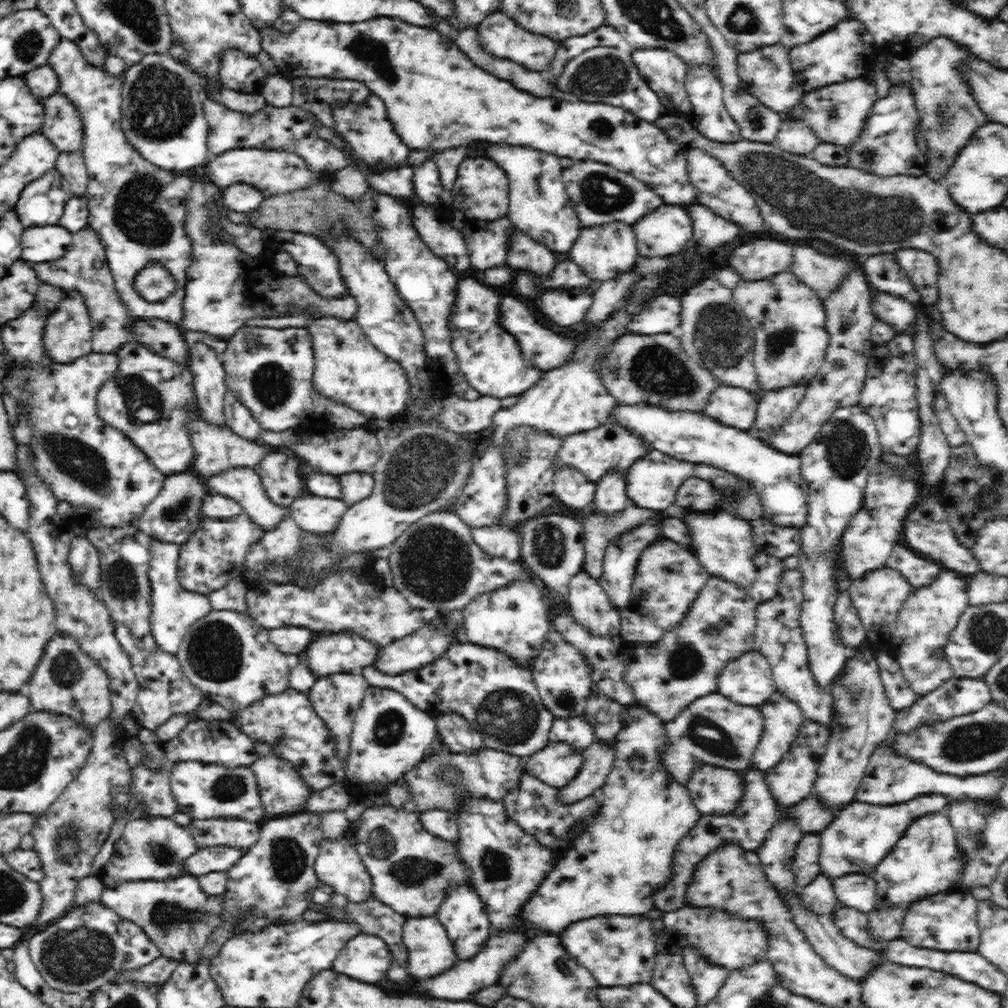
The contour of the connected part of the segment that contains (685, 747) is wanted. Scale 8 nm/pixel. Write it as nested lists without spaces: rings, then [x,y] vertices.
[[[706,694],[685,706],[674,719],[662,722],[664,738],[656,750],[656,765],[672,782],[687,788],[692,775],[702,765],[744,770],[751,766],[752,754],[764,732],[764,719],[756,706],[744,706],[718,694]]]

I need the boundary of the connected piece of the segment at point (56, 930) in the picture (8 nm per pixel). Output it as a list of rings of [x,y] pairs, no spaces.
[[[94,903],[80,910],[70,910],[55,922],[30,932],[23,943],[28,944],[28,953],[48,985],[75,997],[86,990],[100,989],[112,983],[121,969],[132,969],[132,966],[140,966],[160,956],[156,946],[136,924]]]

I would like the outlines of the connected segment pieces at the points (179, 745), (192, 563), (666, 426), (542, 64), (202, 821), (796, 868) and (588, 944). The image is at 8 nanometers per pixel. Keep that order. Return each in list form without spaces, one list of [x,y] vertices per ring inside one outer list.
[[[195,716],[184,729],[164,744],[164,750],[166,757],[174,762],[200,760],[218,762],[222,766],[251,766],[262,758],[255,742],[233,722],[232,717],[226,720],[205,720]]]
[[[240,514],[228,520],[205,517],[200,528],[180,547],[179,581],[186,590],[208,594],[226,586],[237,576],[237,569],[244,563],[248,546],[260,538],[263,530],[249,517]]]
[[[617,405],[611,419],[627,430],[636,430],[651,444],[652,448],[670,457],[706,463],[720,469],[734,472],[749,480],[760,491],[764,515],[782,526],[800,528],[806,520],[808,488],[802,478],[801,461],[798,455],[786,454],[767,446],[749,431],[725,426],[707,414],[668,412],[660,407],[646,405]]]
[[[498,10],[489,13],[482,22],[478,24],[479,42],[488,52],[496,56],[510,58],[518,64],[523,64],[530,70],[536,70],[546,73],[548,66],[555,57],[557,41],[545,34],[536,34],[528,29],[524,29],[514,17],[510,17],[508,13]]]
[[[192,818],[190,829],[199,848],[229,844],[248,848],[258,840],[260,825],[241,818]]]
[[[805,833],[798,843],[790,862],[790,870],[798,886],[808,884],[816,874],[821,872],[819,865],[820,845],[815,833]]]
[[[600,914],[572,922],[556,934],[560,945],[584,966],[602,987],[651,983],[656,962],[657,930],[645,914]]]

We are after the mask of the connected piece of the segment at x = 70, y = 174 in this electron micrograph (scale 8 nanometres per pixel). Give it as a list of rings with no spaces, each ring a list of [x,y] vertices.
[[[78,151],[71,153],[61,152],[55,162],[55,167],[68,182],[74,196],[84,199],[89,176],[83,153]]]

